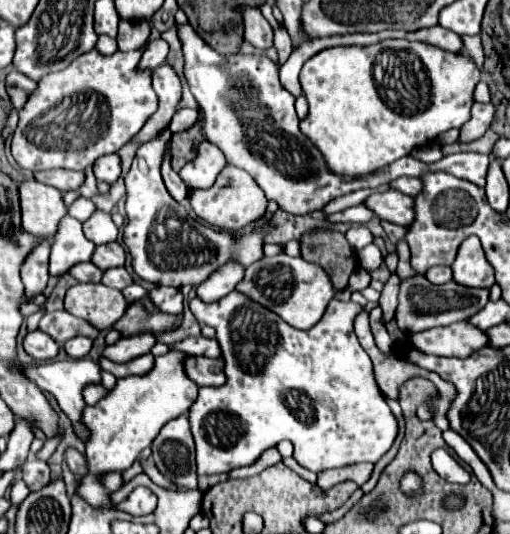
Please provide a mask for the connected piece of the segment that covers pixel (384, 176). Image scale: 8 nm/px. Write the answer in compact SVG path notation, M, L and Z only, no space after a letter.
M189 23L179 25L179 39L185 55L185 77L201 107L207 139L225 153L231 165L247 171L269 201L275 201L279 209L291 215L317 211L327 201L357 189L379 189L401 175L421 177L427 171L447 171L455 177L485 187L489 155L483 153L447 155L431 165L425 165L413 157L403 157L391 165L385 165L381 171L361 175L359 179L337 175L329 169L321 151L317 151L311 139L299 129L299 119L293 107L295 97L281 87L277 67L269 57L241 53L223 57L211 49L193 31L193 27L189 27Z

